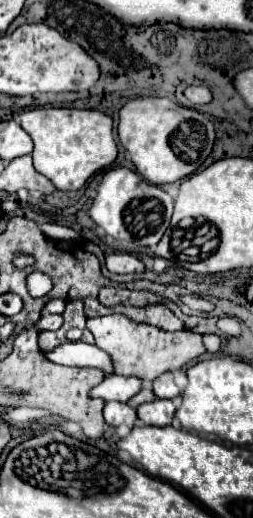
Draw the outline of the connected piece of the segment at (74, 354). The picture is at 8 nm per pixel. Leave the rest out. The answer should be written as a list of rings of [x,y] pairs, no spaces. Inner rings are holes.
[[[65,342],[51,352],[43,352],[47,360],[63,366],[91,366],[99,368],[105,376],[114,374],[113,360],[101,348],[85,344],[85,342]]]

